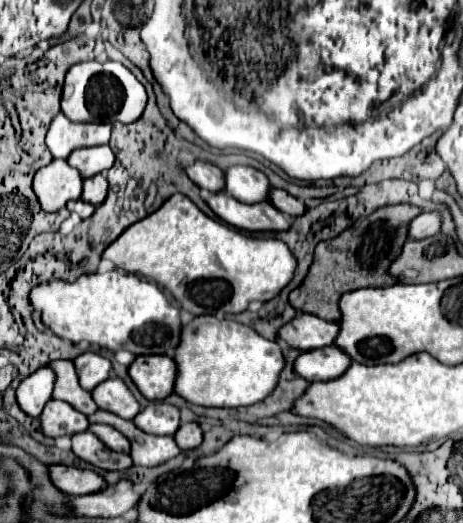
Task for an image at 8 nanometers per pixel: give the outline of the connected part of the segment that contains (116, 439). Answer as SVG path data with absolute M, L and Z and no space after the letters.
M91 424L87 430L93 432L99 440L103 440L103 444L105 444L107 448L111 448L113 452L123 452L123 454L127 454L127 452L131 450L127 438L125 438L123 434L119 434L115 428L107 426L107 424Z

